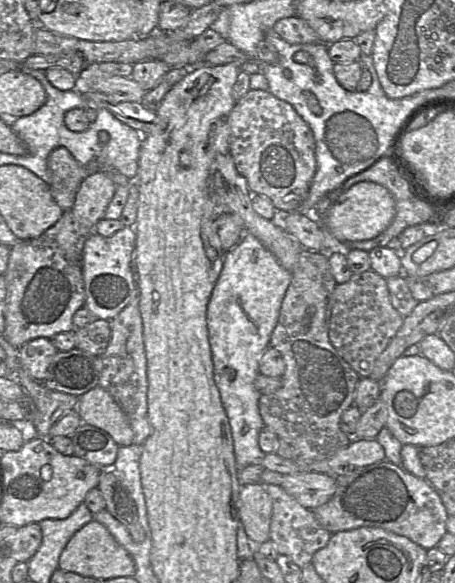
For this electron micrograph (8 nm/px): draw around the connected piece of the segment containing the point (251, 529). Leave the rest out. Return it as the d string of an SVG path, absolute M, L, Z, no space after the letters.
M261 483L241 486L238 499L239 520L254 545L270 539L272 501Z

